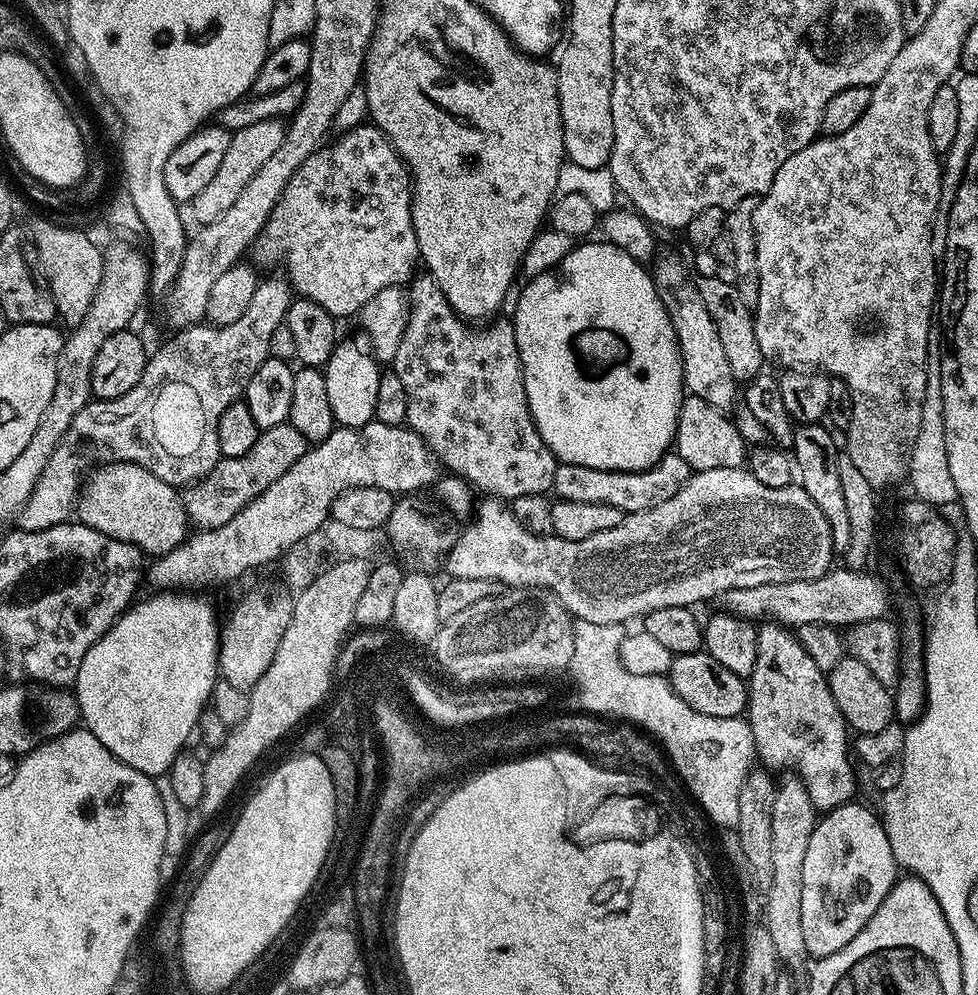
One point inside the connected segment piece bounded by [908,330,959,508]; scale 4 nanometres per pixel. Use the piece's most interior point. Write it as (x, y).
(929, 473)

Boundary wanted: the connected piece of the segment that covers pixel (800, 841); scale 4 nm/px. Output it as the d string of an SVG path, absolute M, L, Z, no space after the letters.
M788 774L783 781L779 781L774 798L774 814L772 815L772 825L774 826L774 843L770 857L772 867L772 880L766 885L768 901L765 899L762 904L762 919L770 938L774 938L776 955L780 957L785 965L788 964L794 971L800 972L809 963L810 957L806 950L806 938L802 938L802 861L806 859L806 846L810 846L810 834L816 829L818 819L818 809L812 805L810 794L806 786L800 781L800 777L795 774Z

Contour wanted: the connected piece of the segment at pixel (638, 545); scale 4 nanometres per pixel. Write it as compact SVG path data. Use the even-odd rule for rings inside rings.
M747 467L715 468L695 473L686 482L686 486L682 486L682 490L678 490L678 494L674 494L674 498L666 498L666 502L658 502L658 506L654 506L650 510L629 512L622 522L618 522L618 526L614 526L614 530L602 530L598 534L590 534L590 538L581 540L563 540L554 535L539 536L520 524L519 518L512 512L511 507L506 506L505 501L499 498L484 498L481 501L481 504L479 501L475 505L474 515L471 517L472 525L464 533L461 531L457 535L455 544L443 557L442 565L444 564L445 570L448 571L447 575L458 578L494 578L508 588L549 588L563 602L573 618L586 622L623 625L624 620L632 620L635 616L636 619L642 618L647 612L662 610L662 606L682 606L683 608L696 606L699 600L708 600L711 596L712 599L719 597L720 593L731 588L762 586L787 580L822 578L834 564L830 522L826 522L826 514L822 514L822 510L818 510L818 502L814 502L814 498L810 498L810 494L806 494L806 490L795 483L785 488L762 486L762 482L758 482L758 478L754 478L754 474L749 472Z

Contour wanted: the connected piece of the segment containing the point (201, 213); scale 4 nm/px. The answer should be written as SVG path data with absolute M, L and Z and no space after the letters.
M267 120L254 122L254 126L246 126L232 133L230 150L226 150L222 166L218 166L214 178L210 178L210 183L190 202L192 216L197 225L209 224L214 222L214 218L222 218L222 214L226 214L226 210L234 206L234 201L238 199L238 194L242 194L242 190L246 190L250 178L254 178L254 174L258 174L263 164L274 155L274 150L282 146L284 129L285 125L280 120Z

